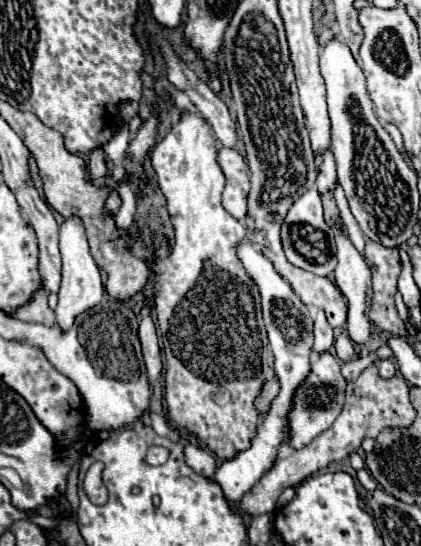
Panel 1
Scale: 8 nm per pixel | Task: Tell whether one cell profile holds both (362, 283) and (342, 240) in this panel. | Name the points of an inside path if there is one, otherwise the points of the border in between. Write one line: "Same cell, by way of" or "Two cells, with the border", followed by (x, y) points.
Same cell, by way of (353, 262)

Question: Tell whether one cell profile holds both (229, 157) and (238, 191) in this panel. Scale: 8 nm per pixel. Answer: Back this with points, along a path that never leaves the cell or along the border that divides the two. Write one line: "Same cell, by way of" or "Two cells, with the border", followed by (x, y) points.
Same cell, by way of (233, 172)

